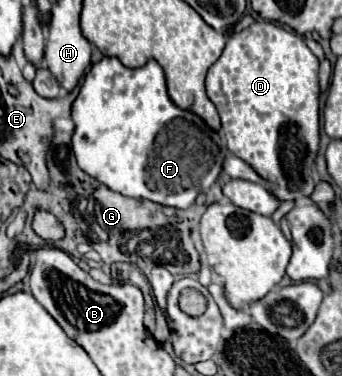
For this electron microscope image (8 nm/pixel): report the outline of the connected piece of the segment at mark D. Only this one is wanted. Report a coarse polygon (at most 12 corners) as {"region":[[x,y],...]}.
{"region":[[268,20],[206,76],[228,150],[278,200],[316,184],[318,58]]}

